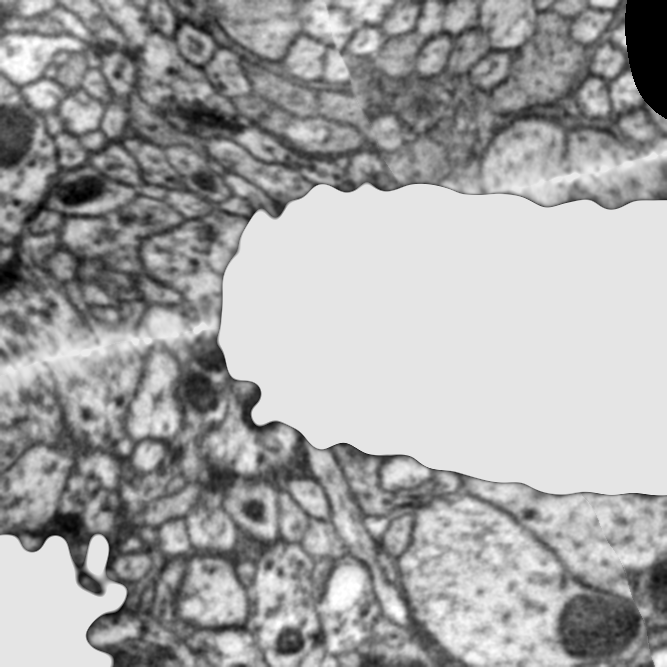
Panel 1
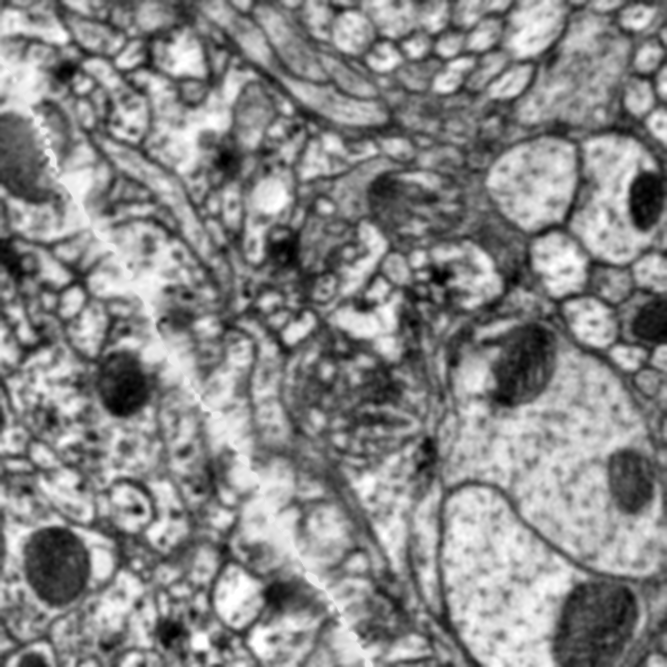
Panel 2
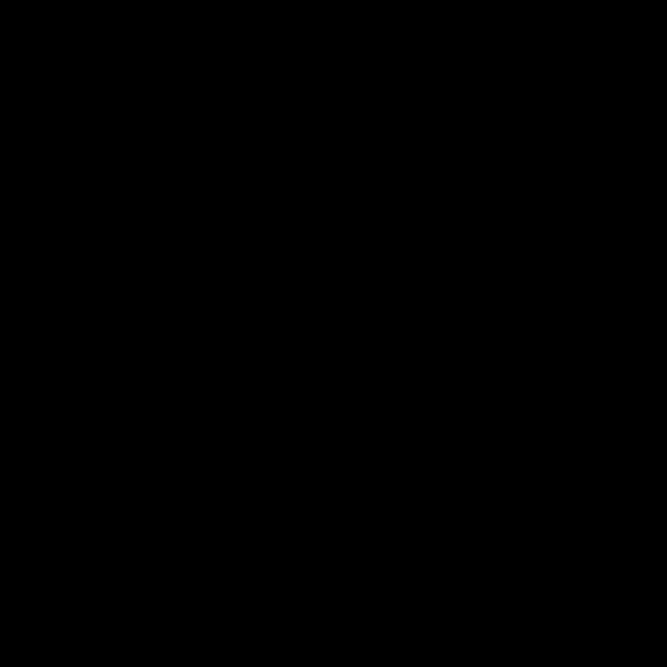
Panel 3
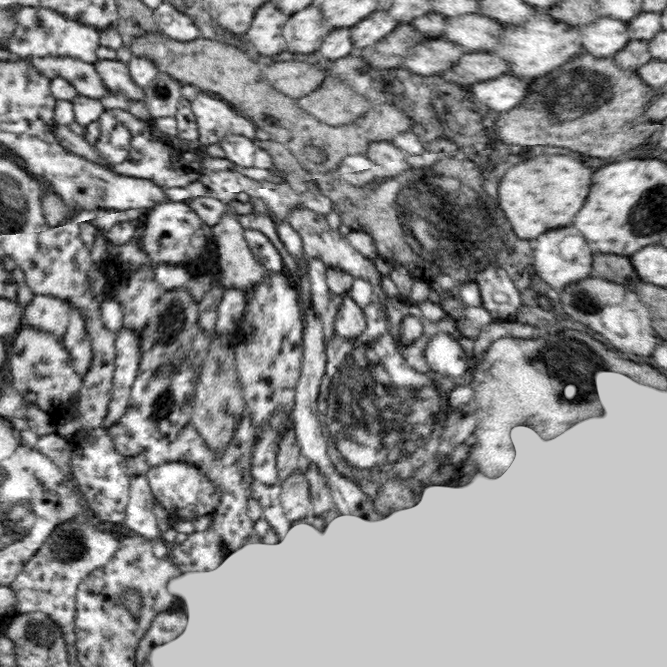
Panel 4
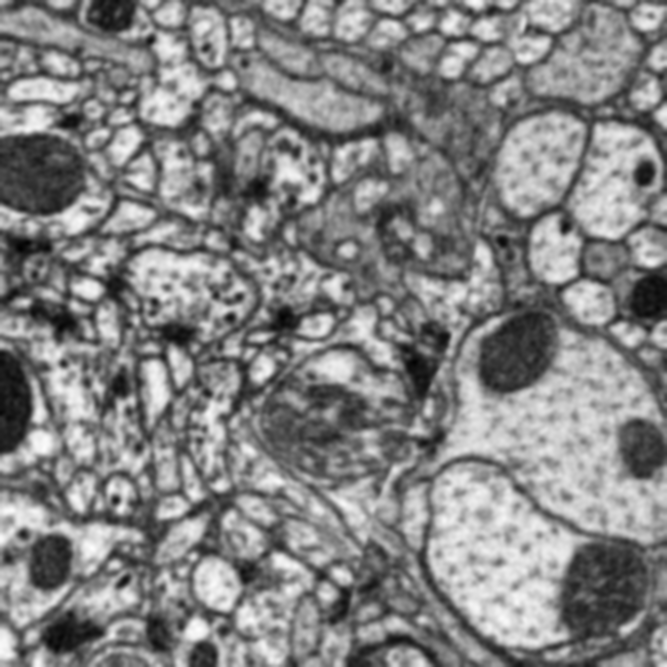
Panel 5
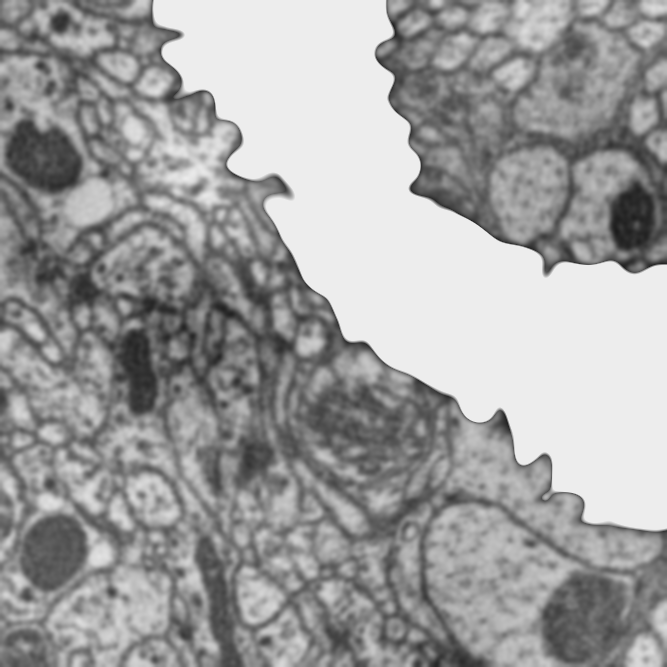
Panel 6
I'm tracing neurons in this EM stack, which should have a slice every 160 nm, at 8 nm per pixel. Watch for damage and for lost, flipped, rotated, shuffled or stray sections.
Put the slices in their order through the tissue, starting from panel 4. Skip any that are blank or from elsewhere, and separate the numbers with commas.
4, 6, 2, 5, 1

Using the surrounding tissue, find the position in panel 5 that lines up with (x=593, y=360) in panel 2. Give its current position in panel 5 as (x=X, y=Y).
(x=592, y=340)

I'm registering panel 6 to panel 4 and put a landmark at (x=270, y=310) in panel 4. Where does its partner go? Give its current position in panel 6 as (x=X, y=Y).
(x=231, y=330)

